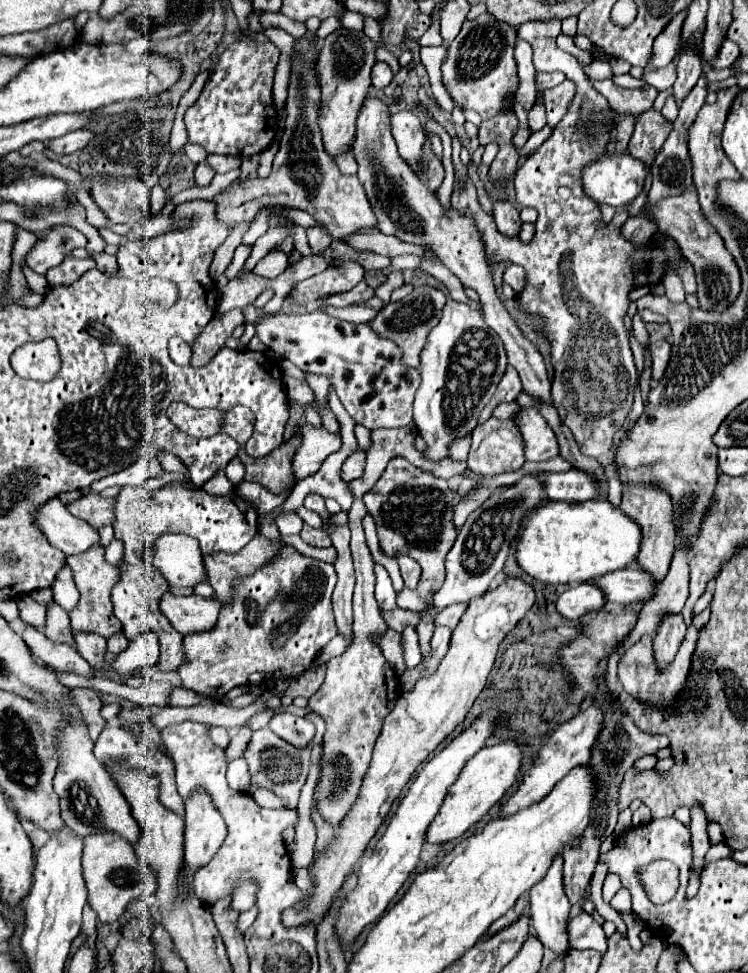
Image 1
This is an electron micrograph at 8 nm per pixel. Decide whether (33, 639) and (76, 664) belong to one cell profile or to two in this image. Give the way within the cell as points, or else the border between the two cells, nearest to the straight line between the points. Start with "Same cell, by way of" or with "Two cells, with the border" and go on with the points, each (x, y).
Same cell, by way of (56, 657)

